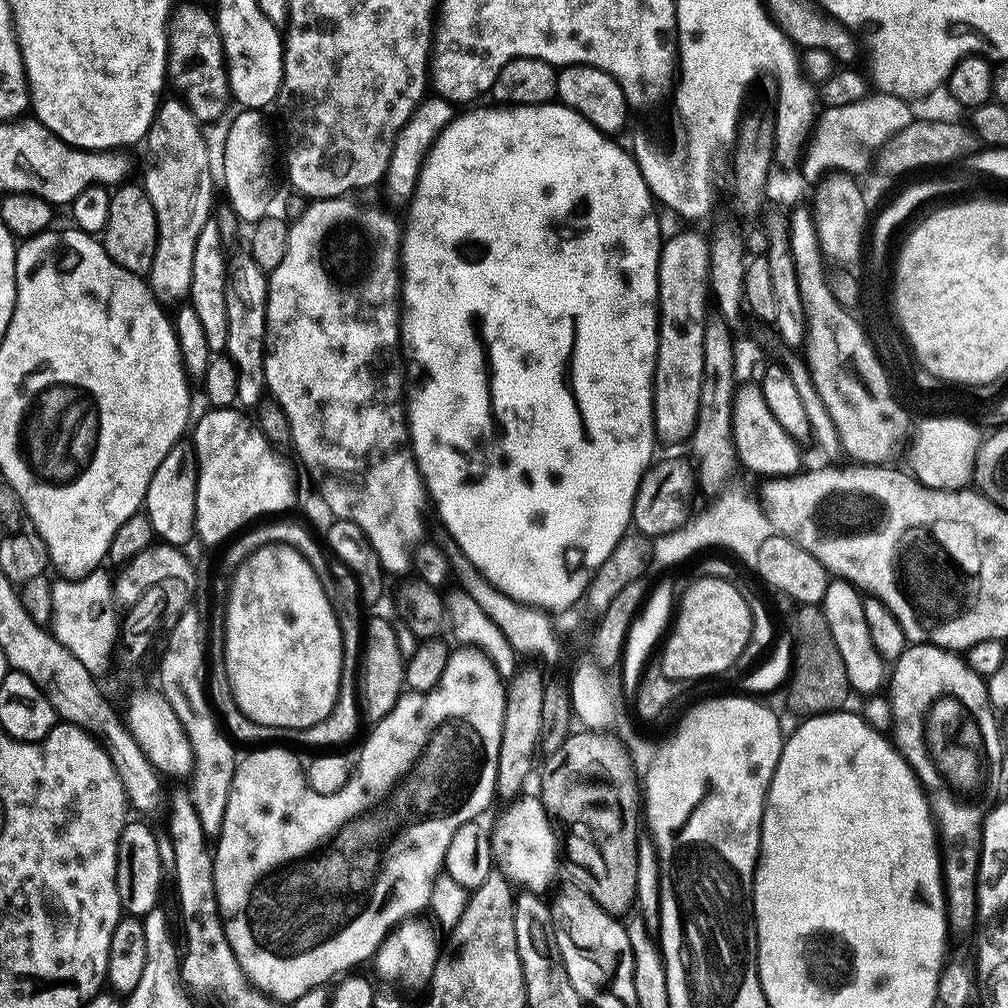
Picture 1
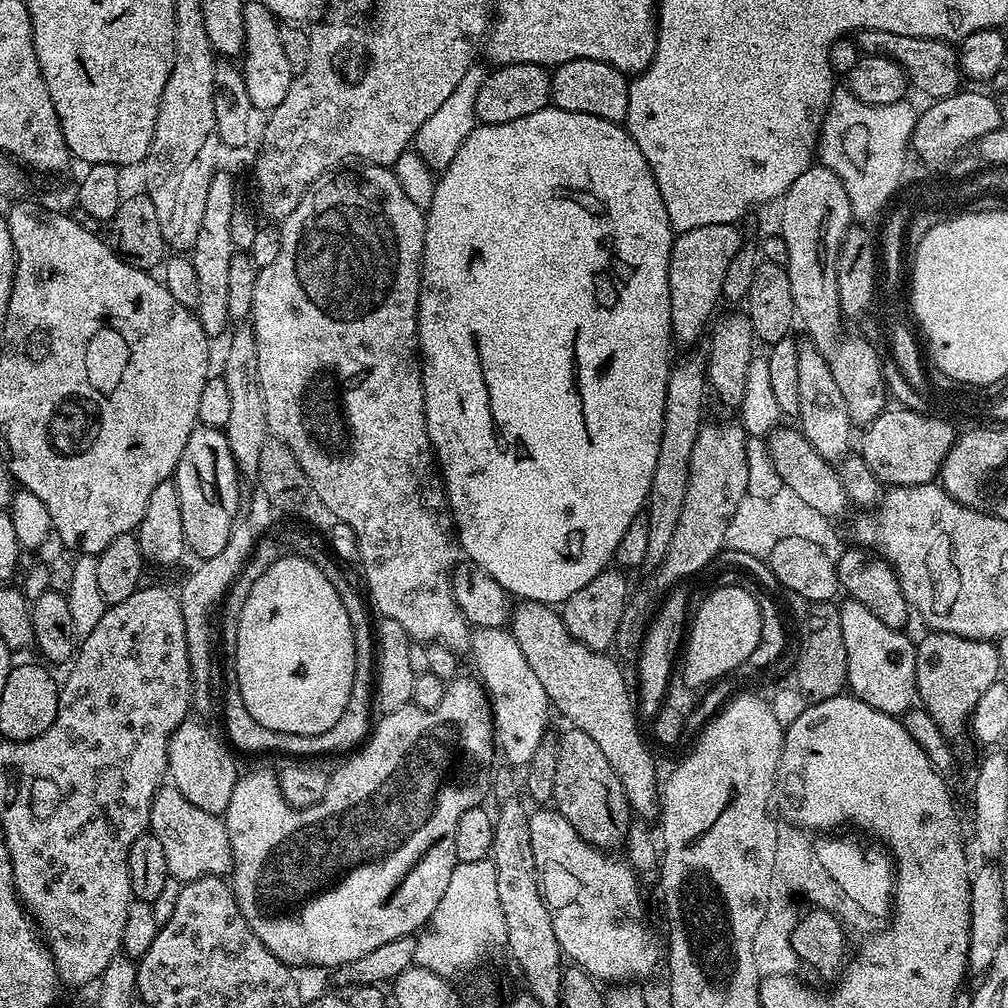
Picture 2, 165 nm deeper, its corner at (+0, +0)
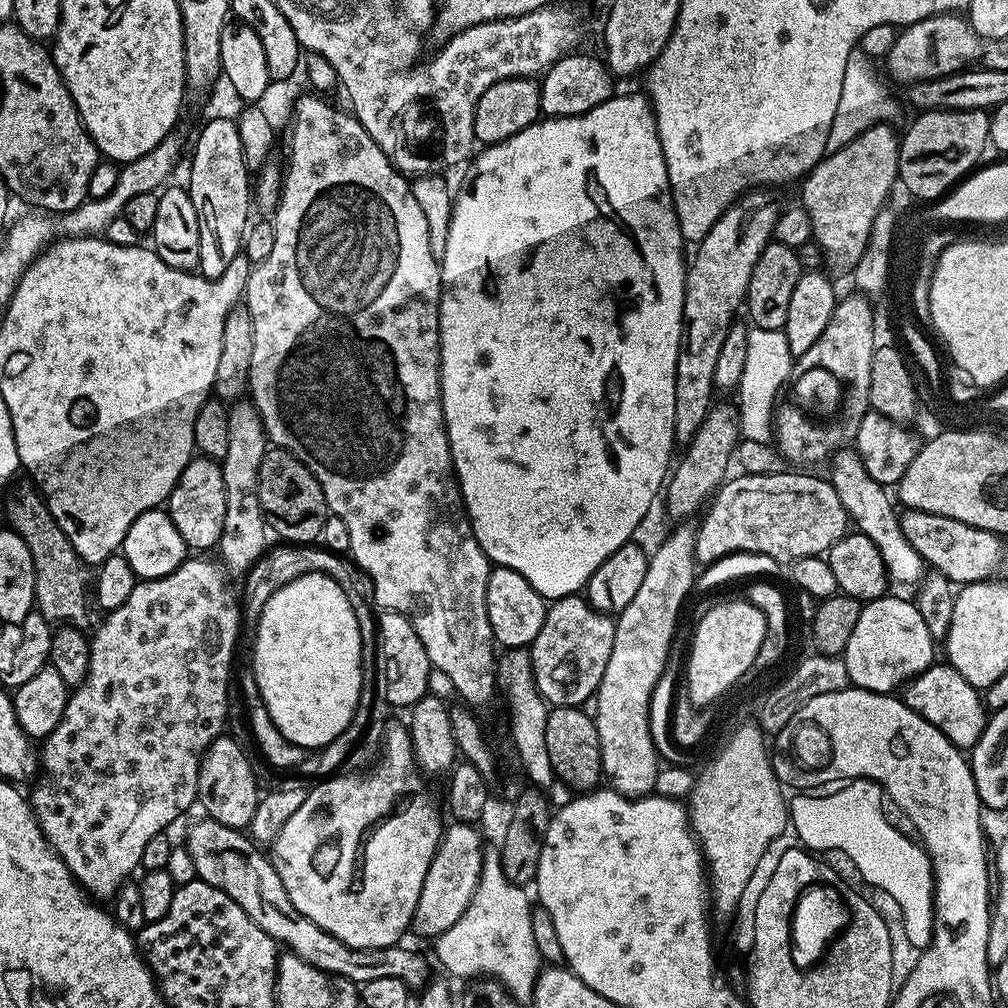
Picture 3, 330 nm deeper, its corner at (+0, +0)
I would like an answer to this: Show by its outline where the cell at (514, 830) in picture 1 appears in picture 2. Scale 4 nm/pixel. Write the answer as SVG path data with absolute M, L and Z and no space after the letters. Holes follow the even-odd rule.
M549 810L549 812L533 811L528 817L530 822L530 834L532 835L532 845L534 846L534 866L536 867L536 875L540 882L540 893L544 896L544 905L548 907L548 913L552 919L554 926L554 938L558 938L558 946L561 953L565 957L568 956L573 965L578 968L583 968L585 972L589 972L597 981L605 982L604 980L612 980L608 982L636 982L641 978L639 976L648 976L656 967L661 967L662 964L662 944L655 940L648 933L648 928L644 925L644 904L640 901L640 888L638 877L627 859L620 858L615 860L615 855L605 854L601 849L595 848L594 845L588 844L578 834L578 830L574 830L574 826L570 826L570 822L566 822L566 818L561 812Z

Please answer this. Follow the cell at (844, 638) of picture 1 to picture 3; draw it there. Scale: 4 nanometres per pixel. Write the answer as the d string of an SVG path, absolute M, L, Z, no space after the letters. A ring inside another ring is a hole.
M885 594L861 607L842 659L848 679L855 687L892 694L899 684L907 685L932 667L932 645L934 639L915 603L895 594Z

